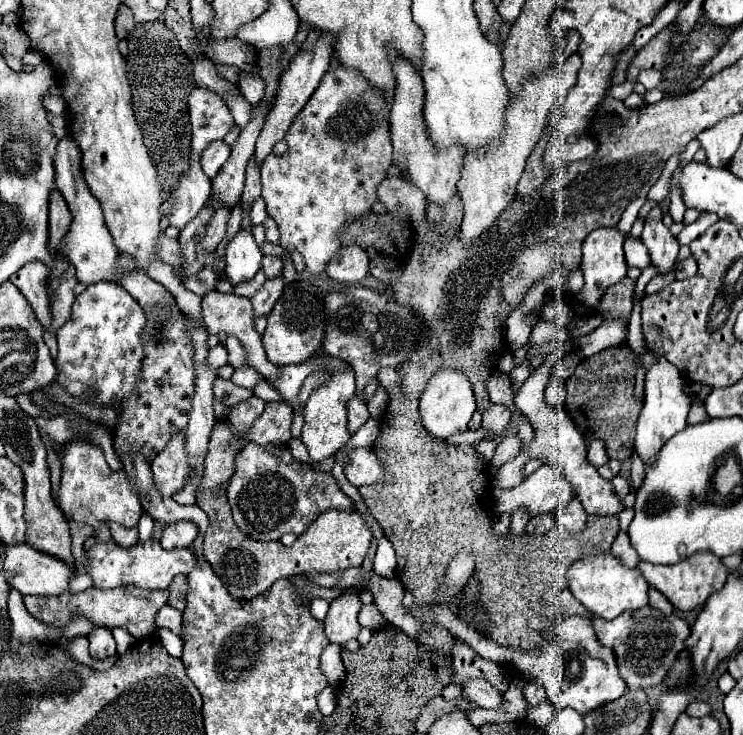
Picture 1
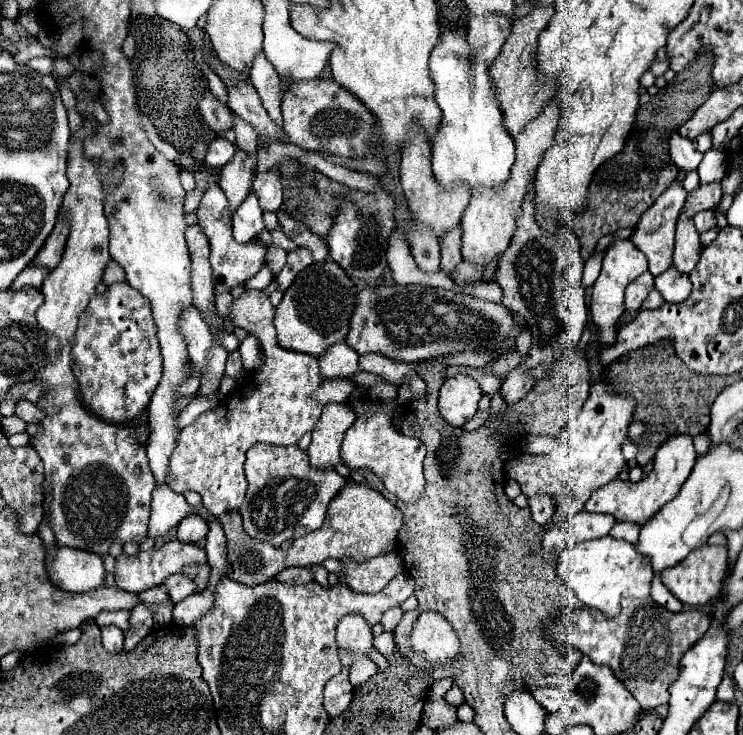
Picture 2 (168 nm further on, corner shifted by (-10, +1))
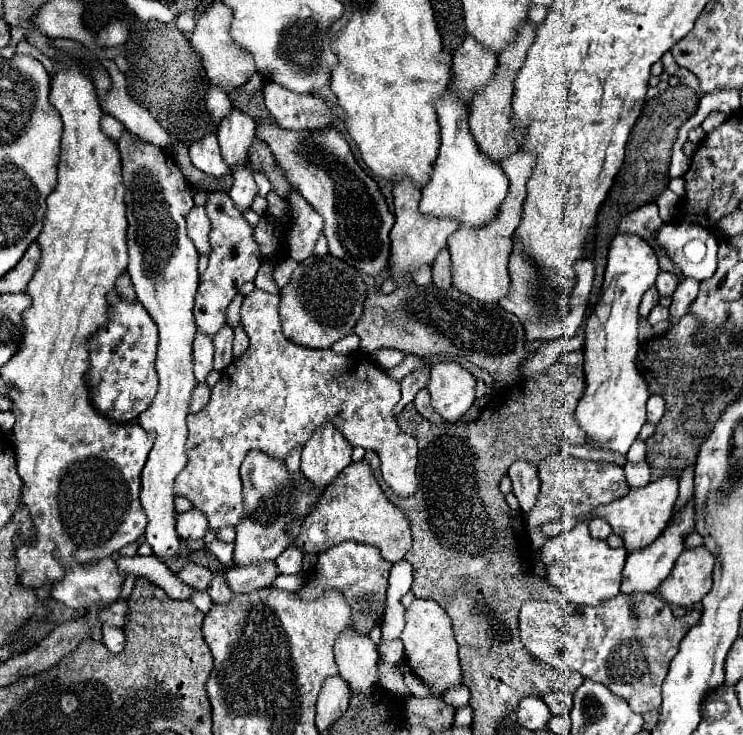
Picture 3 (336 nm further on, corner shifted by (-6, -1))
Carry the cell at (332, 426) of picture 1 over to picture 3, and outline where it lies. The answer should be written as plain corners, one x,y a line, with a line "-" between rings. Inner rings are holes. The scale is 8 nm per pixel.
334,426
316,430
302,450
302,474
316,488
326,488
350,462
352,446

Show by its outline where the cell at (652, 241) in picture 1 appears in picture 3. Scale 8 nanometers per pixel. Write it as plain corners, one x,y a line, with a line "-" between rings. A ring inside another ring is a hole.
686,278
678,288
676,292
672,294
672,306
670,306
670,318
672,318
672,324
678,324
682,320
682,316
688,312
690,304
696,300
698,296
698,286
700,282
694,280
694,278

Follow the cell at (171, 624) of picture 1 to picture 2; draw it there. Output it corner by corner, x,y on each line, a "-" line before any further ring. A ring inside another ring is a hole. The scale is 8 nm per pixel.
140,604
138,608
134,608
134,612
130,612
130,632
126,634
124,640
124,652
130,652
148,632
148,624
152,626
154,620
154,606
148,604

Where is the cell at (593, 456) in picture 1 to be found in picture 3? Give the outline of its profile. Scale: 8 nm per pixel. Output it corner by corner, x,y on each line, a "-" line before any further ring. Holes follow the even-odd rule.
652,394
648,398
648,422
660,422
664,414
664,398
660,394

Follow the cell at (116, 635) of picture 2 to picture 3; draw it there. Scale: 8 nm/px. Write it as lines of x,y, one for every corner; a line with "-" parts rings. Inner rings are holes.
104,626
104,628
102,628
102,634
104,634
102,642
106,644
106,648
108,648
110,652
118,654
118,652
124,650
126,634
124,634
122,628
118,628
118,626

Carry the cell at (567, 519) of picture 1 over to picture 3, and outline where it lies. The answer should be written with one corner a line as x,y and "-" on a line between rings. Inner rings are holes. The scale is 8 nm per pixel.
594,518
590,522
590,534
594,538
602,538
604,540
604,538
608,538
612,534
612,528
610,528
610,524
604,518

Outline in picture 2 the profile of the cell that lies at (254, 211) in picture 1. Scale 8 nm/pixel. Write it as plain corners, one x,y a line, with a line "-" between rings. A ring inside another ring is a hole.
272,170
256,174
254,180
254,194
258,196
258,202
262,210
278,212
282,208
282,182
280,176

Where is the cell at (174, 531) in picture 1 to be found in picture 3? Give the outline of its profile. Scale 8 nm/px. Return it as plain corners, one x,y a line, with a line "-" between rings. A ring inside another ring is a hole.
188,510
176,516
176,532
182,540
198,540
208,532
208,520
200,510

